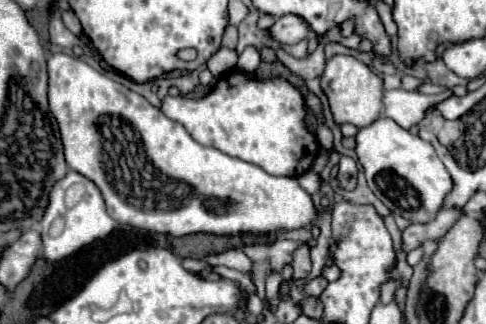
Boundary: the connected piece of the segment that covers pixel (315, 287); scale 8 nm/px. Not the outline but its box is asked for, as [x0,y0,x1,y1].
[303,276,327,296]

